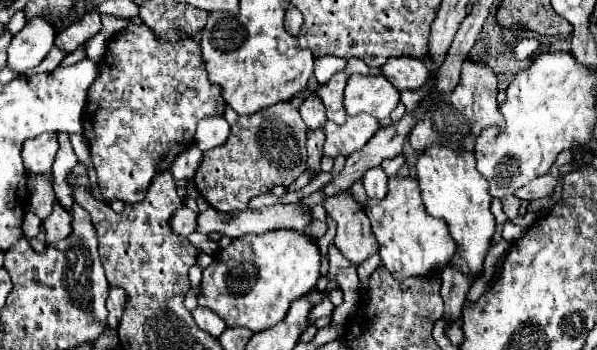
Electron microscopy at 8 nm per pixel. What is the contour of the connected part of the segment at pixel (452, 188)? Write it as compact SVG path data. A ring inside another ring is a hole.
M429 147L417 161L417 181L427 211L433 217L443 217L457 241L457 251L449 261L461 273L479 277L483 273L483 261L495 233L495 217L489 211L491 195L489 185L475 169L475 157L469 151L453 151L445 147Z

